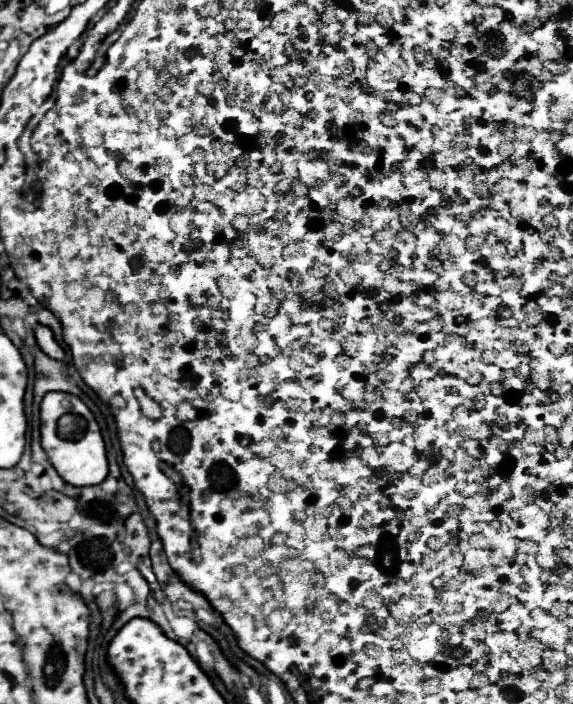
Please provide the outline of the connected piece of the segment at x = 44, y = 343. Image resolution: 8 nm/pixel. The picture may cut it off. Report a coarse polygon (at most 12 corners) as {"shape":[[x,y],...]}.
{"shape":[[36,325],[36,341],[52,359],[64,359],[64,349],[46,325]]}

